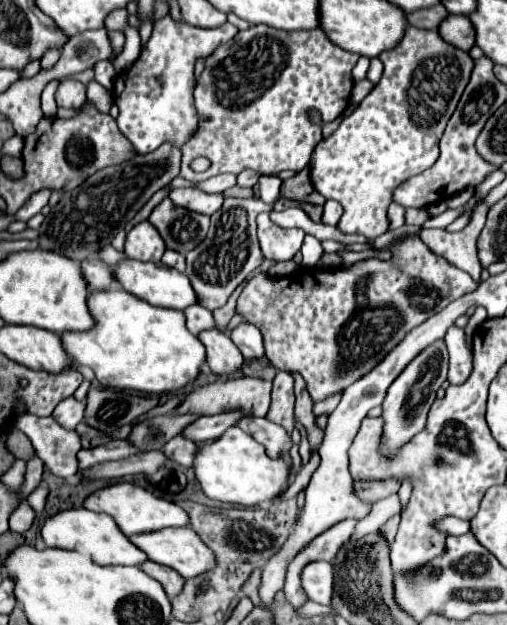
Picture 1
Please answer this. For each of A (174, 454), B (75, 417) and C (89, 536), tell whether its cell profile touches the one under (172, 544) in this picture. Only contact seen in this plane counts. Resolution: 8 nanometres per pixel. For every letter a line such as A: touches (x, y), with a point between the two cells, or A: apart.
A: apart
B: apart
C: touches (138, 547)

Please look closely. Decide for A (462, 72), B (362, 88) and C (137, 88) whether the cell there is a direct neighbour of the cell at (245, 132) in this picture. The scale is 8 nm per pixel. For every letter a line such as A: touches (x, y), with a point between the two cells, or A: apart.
A: touches (313, 151)
B: touches (350, 92)
C: touches (197, 114)

